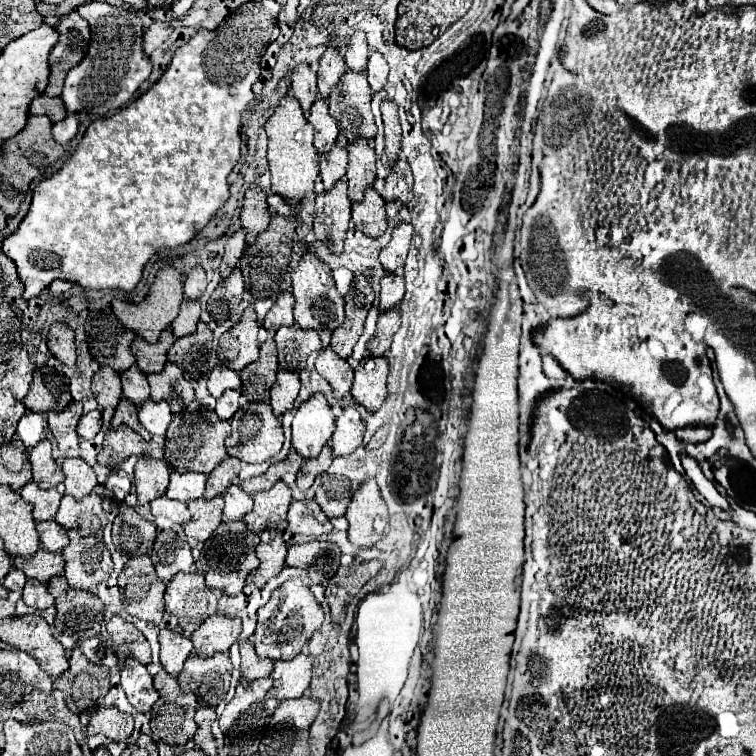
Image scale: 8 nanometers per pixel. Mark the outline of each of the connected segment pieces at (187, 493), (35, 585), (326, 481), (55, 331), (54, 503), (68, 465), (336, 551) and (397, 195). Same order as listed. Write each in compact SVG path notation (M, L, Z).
M172 472L166 496L170 500L180 500L180 502L198 500L204 494L204 484L206 476L200 472L184 472L184 474Z
M28 580L22 592L22 600L26 606L34 608L34 610L46 610L48 606L54 604L54 598L48 594L46 584L38 582L38 580Z
M322 474L320 486L316 490L316 502L328 518L342 516L350 504L352 486L346 476Z
M52 324L48 334L48 350L54 358L58 358L66 366L76 364L76 344L74 344L74 330L66 324Z
M28 482L20 490L20 496L34 506L34 520L36 522L46 522L46 520L54 518L58 512L58 506L60 506L60 498L62 498L62 494L56 488L40 490L34 482Z
M66 458L62 462L62 472L66 476L64 480L64 494L74 496L76 500L82 500L92 492L92 488L98 484L96 474L82 458Z
M304 542L288 548L286 566L308 572L310 582L328 582L340 566L340 548L330 542Z
M400 156L390 168L384 182L382 198L386 202L402 202L404 206L412 200L412 170L404 156Z

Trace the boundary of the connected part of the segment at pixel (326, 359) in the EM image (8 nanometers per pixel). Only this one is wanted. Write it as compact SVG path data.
M326 348L318 354L316 370L332 386L336 400L342 400L350 392L354 372L352 372L350 364L344 358L330 352L330 348Z

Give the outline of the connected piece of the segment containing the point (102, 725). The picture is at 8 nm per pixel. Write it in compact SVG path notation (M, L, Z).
M100 706L92 716L88 724L88 736L92 734L104 734L112 742L126 742L134 730L134 720L130 714L124 714L116 708Z

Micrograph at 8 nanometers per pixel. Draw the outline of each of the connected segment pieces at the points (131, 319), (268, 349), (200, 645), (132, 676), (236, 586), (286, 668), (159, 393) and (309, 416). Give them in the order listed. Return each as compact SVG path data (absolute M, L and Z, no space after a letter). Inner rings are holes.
M168 266L168 268L162 268L156 274L156 280L150 286L148 296L140 304L128 304L128 302L122 302L122 300L112 300L112 310L114 310L114 316L118 316L118 320L122 322L124 328L130 328L140 338L144 338L146 342L154 344L158 340L160 332L166 330L174 322L174 318L178 316L182 300L184 300L184 294L182 294L182 276L180 276L178 270Z
M266 340L260 346L258 362L252 362L248 368L238 372L242 380L242 396L248 402L266 402L270 398L270 388L276 380L278 360L276 360L276 344L274 340Z
M222 614L206 618L206 622L196 628L190 636L194 642L194 652L202 658L210 658L216 652L228 652L242 632L242 622L238 618L226 618Z
M126 660L122 668L122 688L126 692L128 702L142 714L146 714L154 702L160 698L158 692L152 686L152 676L148 674L146 666L142 666L138 660Z
M222 522L218 530L206 540L202 554L196 562L196 570L204 574L206 586L220 590L226 596L238 596L244 588L244 580L252 570L258 568L260 560L254 554L254 548L260 544L260 536L250 532L244 522Z
M298 654L288 662L276 660L272 670L274 686L270 688L270 696L280 700L292 700L306 692L312 676L312 658L306 654Z
M170 362L164 366L164 370L160 374L150 374L148 382L150 382L150 390L152 390L150 400L168 402L172 414L182 412L194 400L192 384L188 380L184 380L180 368Z
M322 394L304 402L292 420L292 450L304 460L312 460L328 444L334 432L334 418Z

